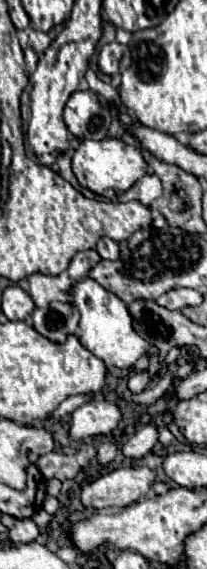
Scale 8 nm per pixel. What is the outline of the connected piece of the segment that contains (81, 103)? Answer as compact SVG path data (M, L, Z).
M76 91L64 107L64 123L68 131L78 139L104 139L112 123L112 111L108 105L102 105L94 91Z

